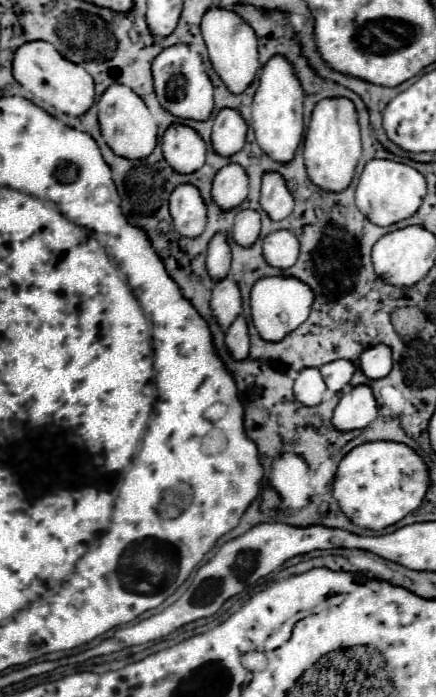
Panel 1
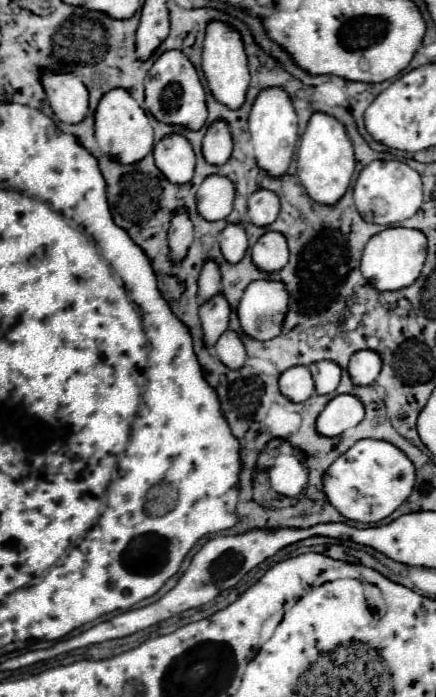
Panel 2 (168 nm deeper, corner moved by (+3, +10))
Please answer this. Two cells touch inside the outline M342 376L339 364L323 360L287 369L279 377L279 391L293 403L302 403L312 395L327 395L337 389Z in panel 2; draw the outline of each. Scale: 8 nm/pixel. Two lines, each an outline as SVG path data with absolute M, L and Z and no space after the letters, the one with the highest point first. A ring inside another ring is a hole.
M323 360L308 364L308 369L313 376L315 385L315 394L327 395L337 389L342 376L342 370L339 364L333 361Z
M304 364L287 369L279 377L278 383L281 395L293 403L305 402L315 394L313 376Z

